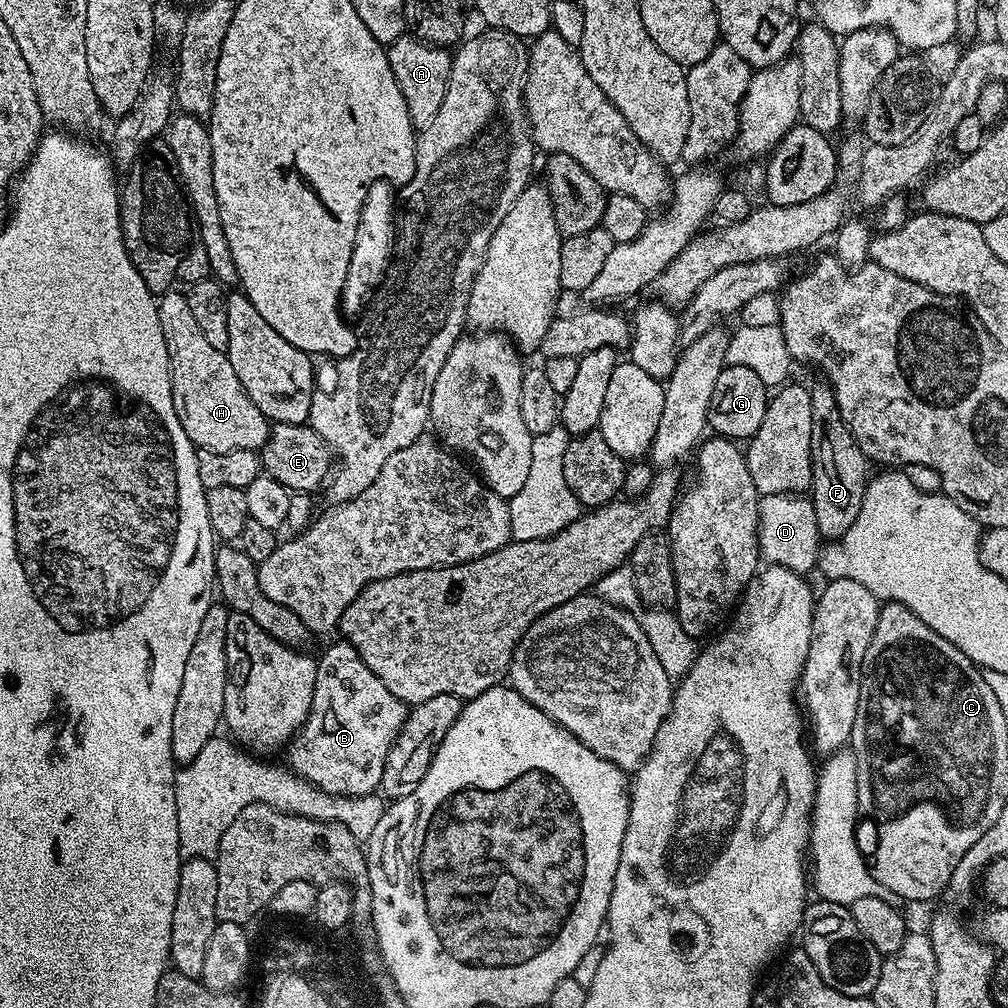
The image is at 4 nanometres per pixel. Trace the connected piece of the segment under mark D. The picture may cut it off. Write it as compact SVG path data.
M794 492L761 496L758 538L760 555L765 565L777 564L801 574L808 574L811 568L813 571L820 558L822 537L818 530L818 514L811 499L807 495Z

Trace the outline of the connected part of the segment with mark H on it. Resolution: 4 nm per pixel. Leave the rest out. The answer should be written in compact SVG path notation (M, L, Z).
M176 291L163 293L156 309L172 363L174 410L178 414L178 422L182 422L182 430L186 430L186 438L190 438L199 450L259 450L268 441L270 422L244 392L242 382L238 382L238 374L234 374L234 366L230 366L227 352L214 350L214 346L210 346L210 341L202 335L198 321L190 311L187 295Z

